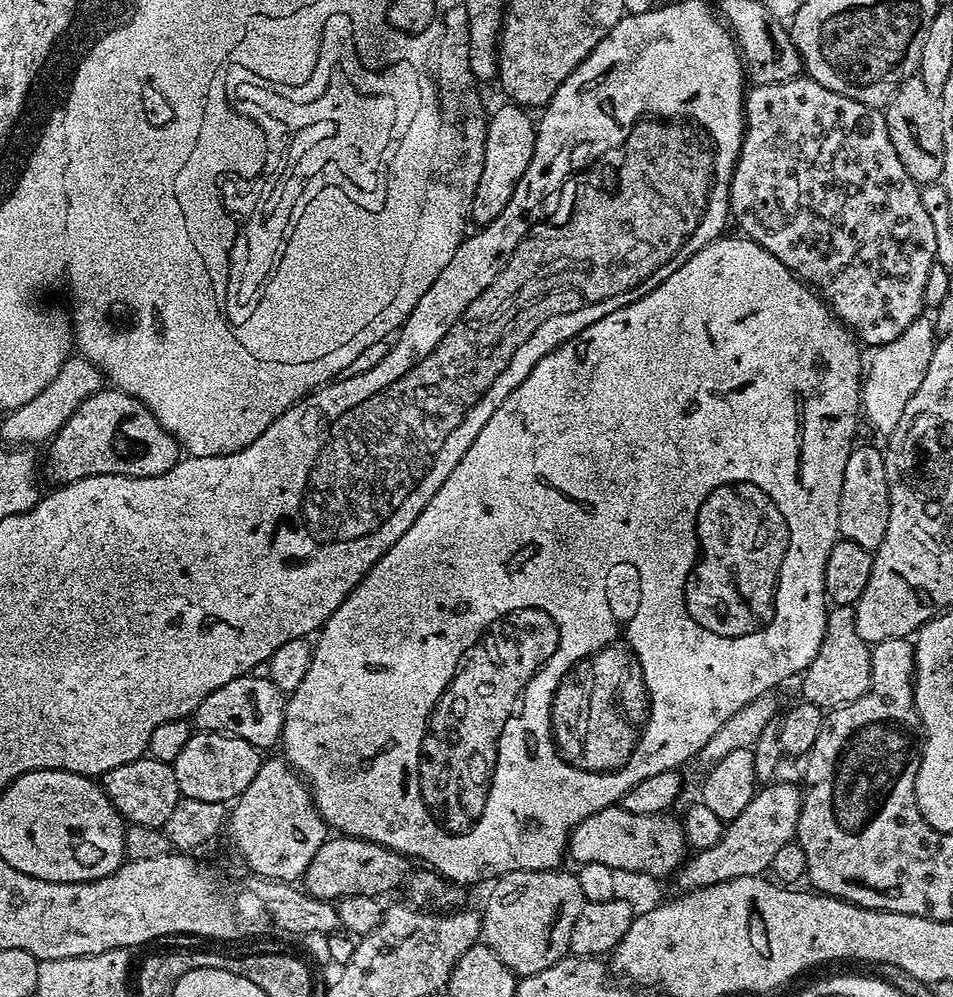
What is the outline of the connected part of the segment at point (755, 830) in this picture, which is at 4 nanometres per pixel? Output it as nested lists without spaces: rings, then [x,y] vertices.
[[[765,783],[757,791],[756,796],[750,798],[750,806],[746,806],[746,810],[742,810],[742,814],[738,814],[738,818],[727,821],[722,838],[713,848],[696,852],[685,859],[678,872],[681,889],[705,888],[734,878],[746,878],[747,876],[758,876],[767,873],[774,862],[774,854],[778,854],[778,850],[782,850],[782,846],[795,841],[801,799],[801,789],[795,784]]]

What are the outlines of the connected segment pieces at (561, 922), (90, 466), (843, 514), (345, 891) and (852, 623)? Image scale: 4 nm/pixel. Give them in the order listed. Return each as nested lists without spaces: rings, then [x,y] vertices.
[[[518,870],[499,877],[482,907],[480,940],[506,962],[517,977],[538,974],[570,952],[570,930],[586,903],[576,872]]]
[[[105,386],[95,392],[47,441],[48,453],[42,456],[42,472],[48,475],[49,485],[63,486],[70,482],[78,482],[91,476],[133,476],[134,478],[154,478],[166,474],[176,461],[181,459],[182,449],[176,439],[160,425],[158,418],[138,398],[134,398],[126,390],[120,392],[111,386]]]
[[[853,447],[846,462],[846,474],[842,478],[838,510],[841,537],[850,542],[858,542],[858,546],[863,548],[875,550],[882,542],[882,538],[886,538],[886,522],[889,518],[890,502],[883,451],[879,447],[877,449]]]
[[[343,834],[333,835],[324,840],[322,846],[318,846],[318,854],[310,862],[310,866],[304,871],[302,877],[303,891],[318,900],[330,900],[339,902],[346,896],[364,895],[372,897],[383,897],[383,892],[392,892],[396,887],[403,885],[410,875],[409,857],[403,856],[401,852],[390,850],[381,844],[375,844],[369,840],[359,840],[353,836]]]
[[[851,604],[833,607],[828,613],[826,634],[822,638],[822,646],[818,646],[818,654],[814,654],[814,662],[799,681],[800,692],[807,703],[818,706],[821,710],[841,708],[868,692],[872,681],[872,650],[858,634],[856,610]]]

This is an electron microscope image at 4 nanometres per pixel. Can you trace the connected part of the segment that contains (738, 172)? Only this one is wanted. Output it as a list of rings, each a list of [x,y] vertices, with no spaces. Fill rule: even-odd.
[[[807,78],[749,87],[744,97],[744,141],[730,182],[728,210],[743,235],[770,250],[770,254],[774,254],[782,266],[789,268],[798,279],[819,292],[834,315],[844,321],[865,345],[879,346],[894,342],[894,338],[898,338],[898,334],[902,334],[902,330],[906,330],[906,326],[910,326],[910,322],[914,322],[925,311],[926,278],[930,275],[930,266],[936,263],[934,222],[930,222],[930,214],[926,214],[921,189],[910,178],[910,174],[906,174],[906,166],[902,166],[902,158],[898,158],[898,150],[894,150],[894,142],[890,142],[881,109],[842,94],[834,94],[834,90],[826,90],[826,86],[818,86],[818,82]]]

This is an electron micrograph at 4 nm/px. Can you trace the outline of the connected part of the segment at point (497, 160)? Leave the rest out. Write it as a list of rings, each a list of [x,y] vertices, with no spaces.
[[[504,102],[487,119],[486,147],[483,150],[481,177],[475,186],[474,198],[471,200],[469,217],[477,227],[484,227],[498,218],[506,203],[514,194],[514,186],[521,180],[522,174],[533,157],[536,141],[535,121],[525,109],[511,102]]]

